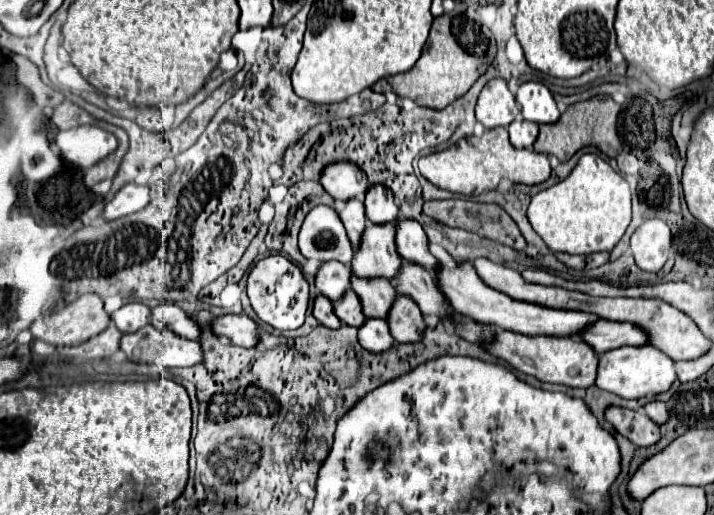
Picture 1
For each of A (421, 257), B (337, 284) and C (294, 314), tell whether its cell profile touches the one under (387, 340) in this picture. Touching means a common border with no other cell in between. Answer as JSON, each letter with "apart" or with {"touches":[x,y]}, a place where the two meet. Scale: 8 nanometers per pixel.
{"A":"apart","B":"apart","C":"apart"}

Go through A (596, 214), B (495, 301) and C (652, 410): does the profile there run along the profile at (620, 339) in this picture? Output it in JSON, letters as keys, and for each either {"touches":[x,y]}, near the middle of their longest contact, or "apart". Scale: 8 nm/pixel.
{"A":"apart","B":{"touches":[585,327]},"C":"apart"}

